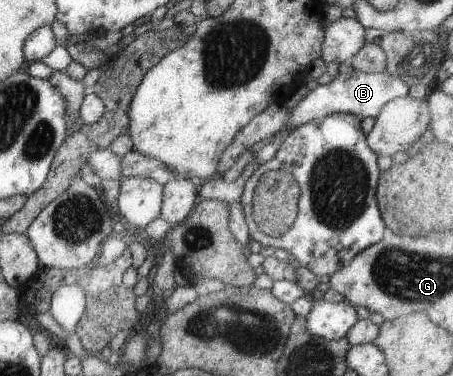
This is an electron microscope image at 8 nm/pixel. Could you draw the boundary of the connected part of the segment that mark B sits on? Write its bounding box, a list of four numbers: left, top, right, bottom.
[285,71,409,132]

